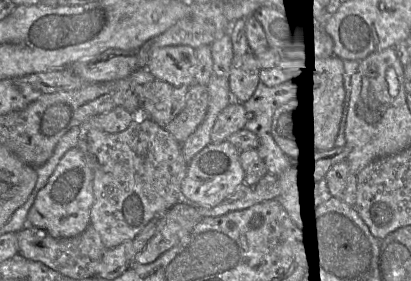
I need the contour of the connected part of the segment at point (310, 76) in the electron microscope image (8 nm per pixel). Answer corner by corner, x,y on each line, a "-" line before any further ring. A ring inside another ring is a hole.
330,57
316,60
303,68
293,80
292,76
282,74
277,69
261,69
259,84
267,87
288,88
288,100
293,103
314,125
323,150
346,145
346,119
349,111
351,87
345,73
344,60

